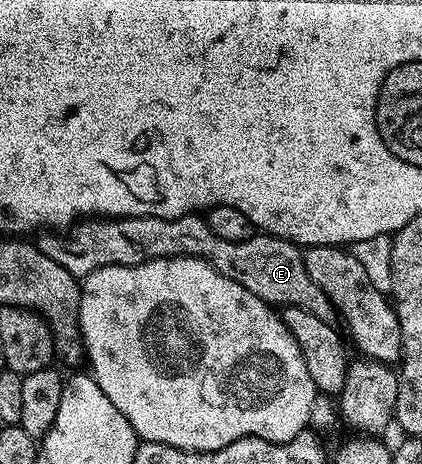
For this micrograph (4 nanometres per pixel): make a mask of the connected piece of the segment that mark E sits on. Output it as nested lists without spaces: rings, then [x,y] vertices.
[[[198,213],[186,214],[180,218],[108,218],[106,216],[91,216],[86,220],[80,220],[66,232],[47,232],[43,239],[37,242],[39,250],[49,256],[49,260],[57,260],[65,272],[69,272],[74,278],[84,279],[93,272],[97,272],[106,266],[136,266],[145,264],[149,260],[158,258],[204,258],[217,272],[237,280],[241,288],[249,288],[253,296],[270,304],[275,308],[284,306],[296,306],[305,312],[309,312],[318,318],[330,319],[333,314],[331,301],[327,294],[309,276],[305,270],[303,250],[288,238],[276,238],[274,234],[256,233],[249,240],[234,242],[233,240],[221,240],[207,226],[206,217]]]

